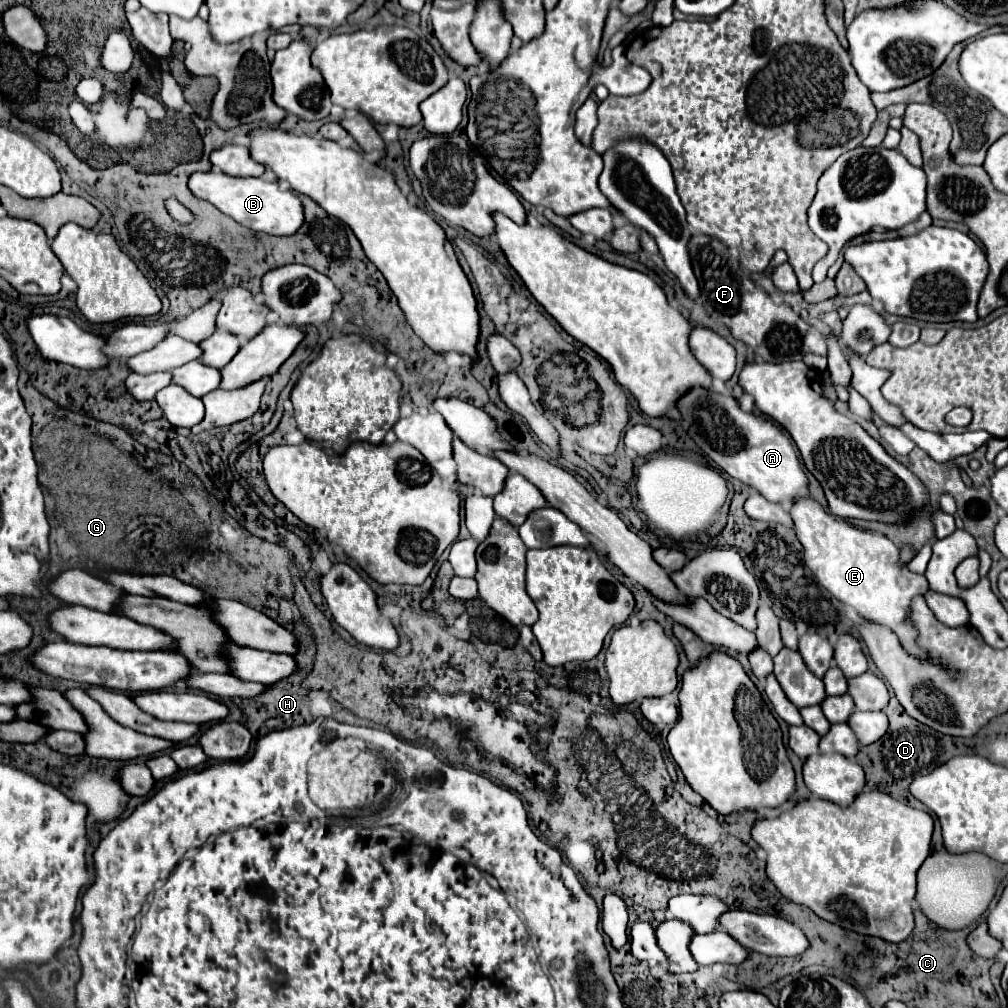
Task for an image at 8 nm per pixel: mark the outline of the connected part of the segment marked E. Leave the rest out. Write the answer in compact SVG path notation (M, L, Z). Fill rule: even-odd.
M799 499L791 507L793 529L803 545L803 561L833 597L853 607L865 621L885 625L897 633L901 645L913 657L925 657L925 649L917 649L917 629L909 621L909 605L913 597L925 595L929 583L923 575L915 575L899 559L899 549L883 535L861 531L827 513L815 499Z

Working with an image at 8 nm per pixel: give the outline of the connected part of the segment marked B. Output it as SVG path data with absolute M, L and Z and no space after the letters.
M193 173L189 177L189 189L195 197L209 201L225 215L233 217L243 227L249 227L259 233L269 233L277 237L293 235L303 225L303 203L289 191L281 189L277 183L267 183L257 177L231 177L225 173Z

